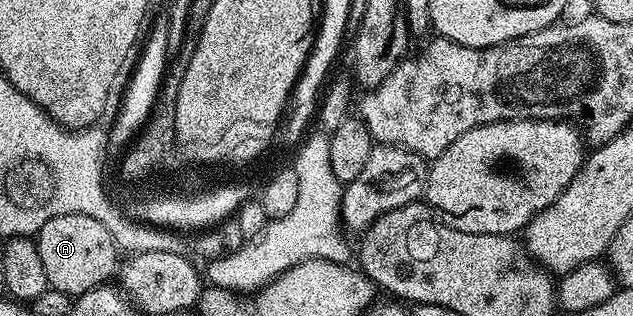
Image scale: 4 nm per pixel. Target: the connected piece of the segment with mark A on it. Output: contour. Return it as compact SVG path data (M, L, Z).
M72 212L68 216L48 220L38 229L36 245L44 264L47 287L71 296L109 283L120 266L120 251L114 237L104 224L100 224L100 220L92 220L92 216Z

